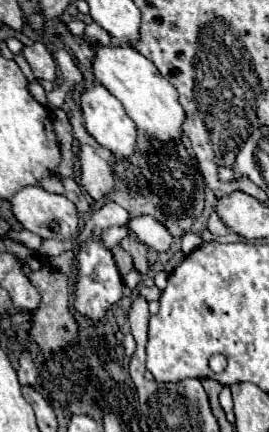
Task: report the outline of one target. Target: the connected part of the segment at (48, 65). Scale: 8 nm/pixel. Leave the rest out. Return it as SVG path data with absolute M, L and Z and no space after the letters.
M41 41L33 43L31 47L23 47L21 55L27 59L37 79L47 79L47 81L55 79L55 59Z

